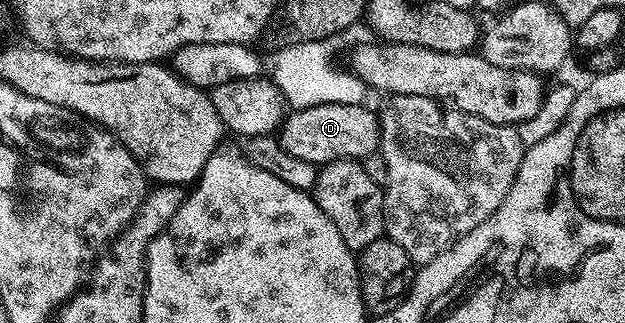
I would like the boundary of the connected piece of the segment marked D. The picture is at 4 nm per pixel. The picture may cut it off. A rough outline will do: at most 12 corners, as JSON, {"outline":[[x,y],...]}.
{"outline":[[362,104],[290,110],[281,147],[316,165],[378,150]]}

